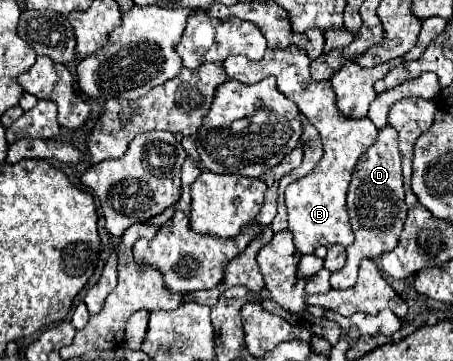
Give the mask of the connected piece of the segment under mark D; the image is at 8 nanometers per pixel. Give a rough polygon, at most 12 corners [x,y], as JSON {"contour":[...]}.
{"contour":[[396,130],[354,168],[354,242],[332,288],[352,288],[364,258],[398,246],[406,222]]}

